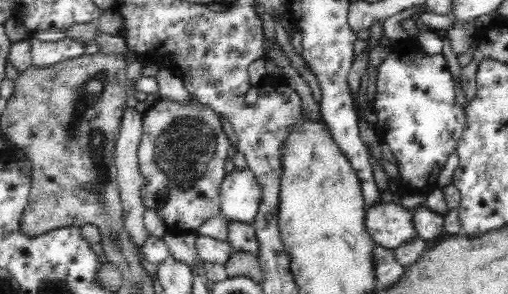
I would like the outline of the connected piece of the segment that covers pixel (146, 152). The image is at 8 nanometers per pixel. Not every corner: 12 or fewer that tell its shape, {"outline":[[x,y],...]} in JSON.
{"outline":[[198,101],[142,115],[141,201],[165,230],[223,216],[229,138]]}

